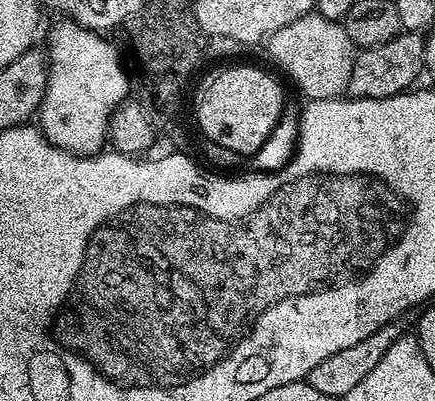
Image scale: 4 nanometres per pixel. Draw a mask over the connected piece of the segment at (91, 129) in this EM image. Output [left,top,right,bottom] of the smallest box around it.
[37,22,131,155]

